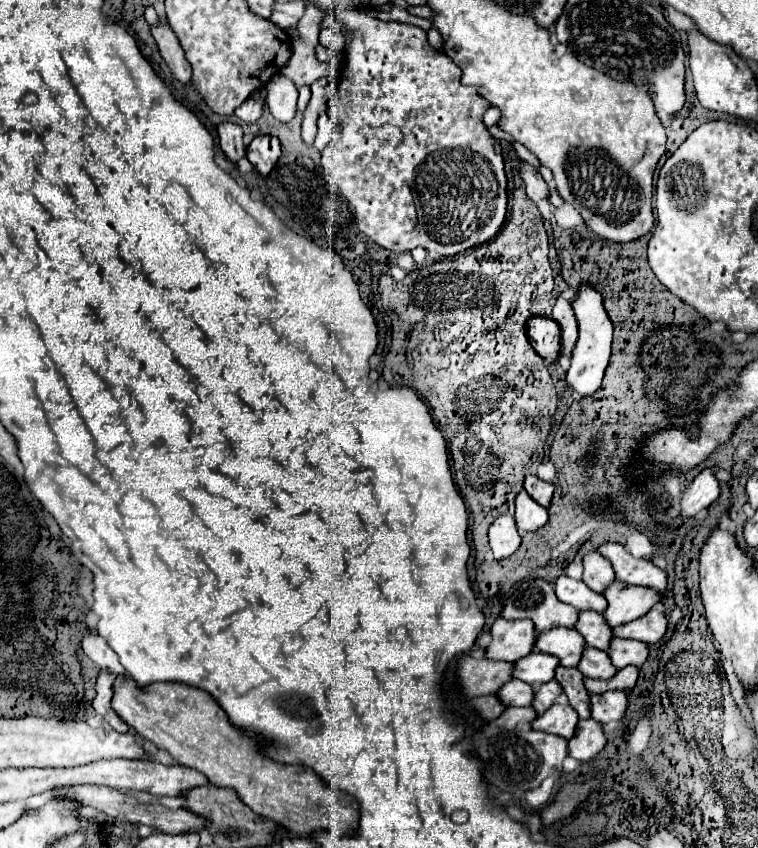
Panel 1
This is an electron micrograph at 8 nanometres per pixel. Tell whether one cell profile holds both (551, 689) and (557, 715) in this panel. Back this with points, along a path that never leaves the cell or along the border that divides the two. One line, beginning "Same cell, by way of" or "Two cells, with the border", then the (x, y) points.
Two cells, with the border (538, 716), (542, 716), (543, 714), (545, 714), (545, 712), (547, 712), (547, 710), (549, 710), (549, 708), (554, 704)

